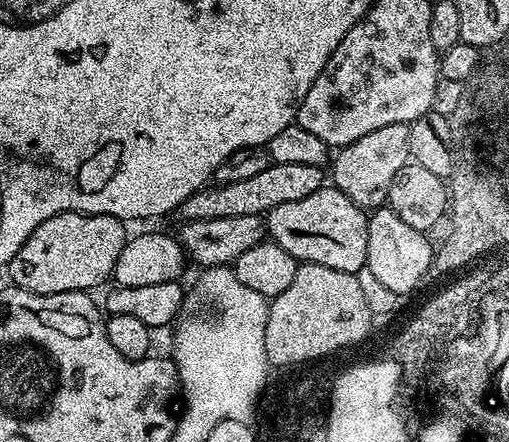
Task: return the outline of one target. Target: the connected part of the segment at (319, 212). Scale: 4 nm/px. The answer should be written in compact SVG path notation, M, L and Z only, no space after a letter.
M332 184L321 186L311 196L303 196L303 200L291 200L291 204L279 204L279 208L271 208L267 215L267 234L272 241L279 244L286 252L291 252L298 263L310 262L323 264L327 268L335 268L339 272L357 274L366 267L367 260L367 228L369 214L356 206L343 192Z

